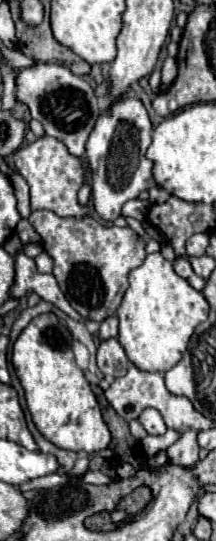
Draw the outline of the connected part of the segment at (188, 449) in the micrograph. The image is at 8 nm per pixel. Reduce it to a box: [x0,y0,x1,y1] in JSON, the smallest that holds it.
[166,431,198,469]

